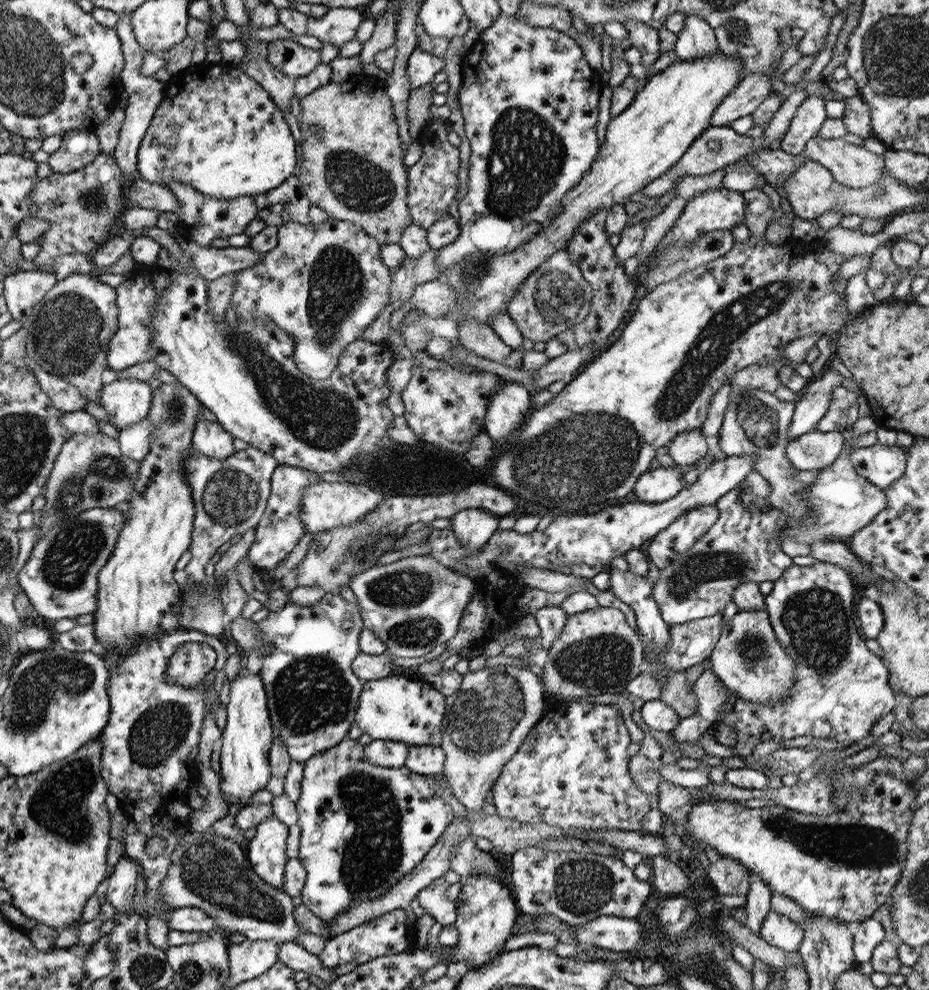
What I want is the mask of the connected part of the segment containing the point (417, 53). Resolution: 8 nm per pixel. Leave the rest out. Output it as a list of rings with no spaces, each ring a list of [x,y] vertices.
[[[416,45],[415,48],[409,54],[409,58],[406,64],[406,74],[409,78],[409,89],[415,90],[415,88],[421,88],[423,84],[430,82],[437,74],[442,71],[444,58],[433,56],[425,50]]]

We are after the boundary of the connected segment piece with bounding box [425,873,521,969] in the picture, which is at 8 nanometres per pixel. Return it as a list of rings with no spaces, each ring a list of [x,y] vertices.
[[[487,873],[467,875],[454,902],[454,911],[454,926],[458,932],[455,947],[446,947],[439,943],[427,944],[425,947],[433,950],[435,954],[445,954],[445,965],[467,962],[471,964],[471,969],[482,968],[492,962],[491,958],[497,958],[503,953],[503,944],[507,938],[511,938],[513,926],[521,915],[514,897],[511,897],[511,890],[499,881],[497,875]]]

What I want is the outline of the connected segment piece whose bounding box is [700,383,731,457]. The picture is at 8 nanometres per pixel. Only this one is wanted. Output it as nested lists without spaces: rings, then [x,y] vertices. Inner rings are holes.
[[[725,383],[713,393],[706,409],[705,420],[700,425],[701,433],[705,436],[705,442],[707,442],[707,455],[711,457],[720,450],[718,430],[720,429],[723,413],[729,400],[730,390],[730,383]]]

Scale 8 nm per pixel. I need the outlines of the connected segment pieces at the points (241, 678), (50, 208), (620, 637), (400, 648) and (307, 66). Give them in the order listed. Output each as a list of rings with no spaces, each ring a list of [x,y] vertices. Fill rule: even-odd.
[[[247,667],[239,671],[230,682],[228,695],[227,723],[223,726],[221,736],[221,753],[219,764],[219,790],[224,794],[223,800],[227,805],[238,803],[238,807],[245,807],[251,803],[251,795],[265,788],[270,778],[268,751],[275,738],[267,711],[267,698],[257,671]]]
[[[99,153],[87,166],[69,174],[57,174],[51,172],[48,177],[39,179],[31,188],[29,194],[30,207],[34,208],[34,216],[49,221],[50,228],[45,232],[41,249],[33,258],[35,265],[51,265],[57,256],[63,254],[87,254],[110,238],[111,226],[125,209],[122,200],[122,174],[121,169],[115,164],[114,158],[105,153]]]
[[[597,605],[591,610],[584,610],[577,614],[567,615],[559,636],[551,642],[546,653],[546,660],[542,664],[539,678],[542,686],[547,687],[548,695],[554,697],[582,697],[601,694],[620,694],[626,685],[637,676],[639,664],[644,660],[644,646],[639,634],[625,621],[623,612],[616,608],[607,608]]]
[[[430,554],[403,557],[391,563],[367,568],[351,576],[349,587],[358,604],[363,629],[371,630],[385,645],[385,652],[399,658],[423,658],[435,646],[447,642],[457,632],[459,618],[473,596],[473,581],[435,561]]]
[[[294,38],[269,41],[265,47],[269,65],[291,79],[307,75],[320,63],[320,49],[301,46]]]

